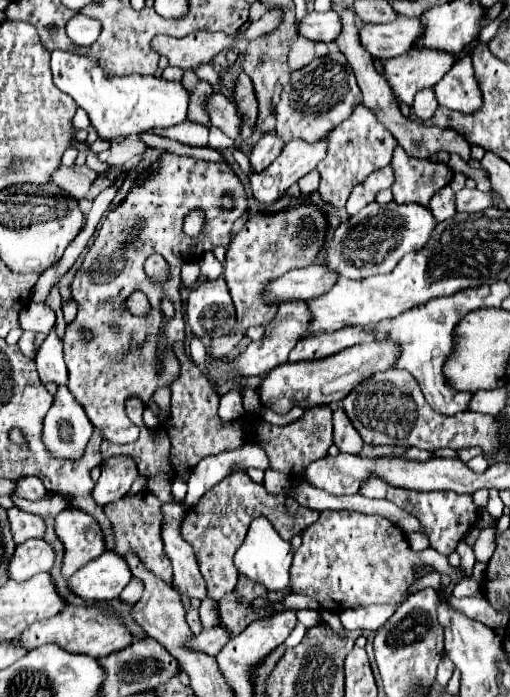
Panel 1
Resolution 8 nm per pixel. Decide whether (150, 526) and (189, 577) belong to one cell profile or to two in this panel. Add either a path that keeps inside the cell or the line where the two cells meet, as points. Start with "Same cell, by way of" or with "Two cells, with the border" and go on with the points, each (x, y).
Two cells, with the border (163, 504), (163, 528), (161, 535), (166, 554), (174, 569), (174, 577), (171, 584)

